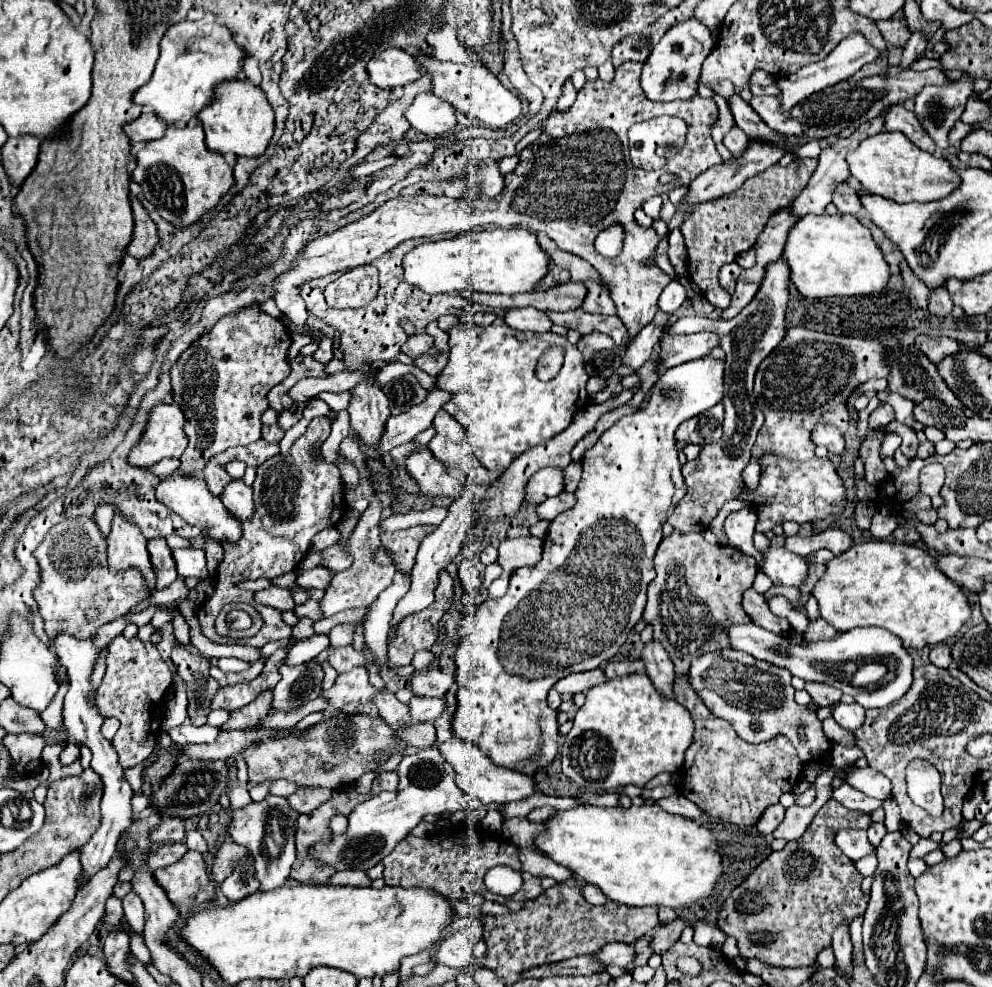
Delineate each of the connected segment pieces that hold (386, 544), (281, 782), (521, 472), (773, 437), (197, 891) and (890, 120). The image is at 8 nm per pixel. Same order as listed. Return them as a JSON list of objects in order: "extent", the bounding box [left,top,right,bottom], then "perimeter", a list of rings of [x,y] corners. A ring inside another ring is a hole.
[{"extent":[380,525,436,575],"perimeter":[[[416,525],[412,529],[394,531],[394,533],[382,533],[380,535],[382,547],[392,555],[392,559],[394,559],[400,573],[410,575],[410,571],[414,567],[414,557],[416,557],[420,541],[428,533],[432,533],[434,529],[436,529],[434,525]]]},{"extent":[270,779,302,795],"perimeter":[[[278,779],[278,781],[272,785],[270,793],[276,793],[276,795],[292,795],[292,793],[298,791],[300,787],[302,787],[302,785],[292,783],[292,781],[288,781],[288,779]]]},{"extent":[482,391,632,519],"perimeter":[[[622,391],[616,399],[608,399],[608,401],[600,403],[600,405],[588,405],[588,407],[580,409],[580,411],[572,417],[572,423],[568,425],[568,429],[564,429],[562,433],[554,435],[552,439],[548,439],[548,441],[544,441],[544,443],[540,443],[540,445],[536,445],[536,447],[524,451],[518,459],[514,459],[512,465],[508,467],[508,471],[504,473],[504,479],[500,479],[500,485],[494,485],[494,487],[490,489],[490,491],[492,491],[490,497],[494,497],[494,499],[490,499],[490,503],[488,503],[486,511],[482,513],[482,517],[490,517],[490,519],[514,517],[514,515],[518,513],[522,501],[524,501],[524,485],[526,485],[526,479],[530,479],[538,469],[548,467],[548,465],[554,465],[554,467],[562,467],[562,469],[564,469],[564,467],[572,461],[572,459],[570,459],[572,447],[574,447],[588,431],[594,429],[594,425],[596,425],[596,421],[600,419],[600,415],[602,415],[602,413],[608,413],[608,411],[620,407],[620,405],[626,405],[626,403],[630,401],[630,395],[632,395],[632,391]]]},{"extent":[752,327,890,461],"perimeter":[[[790,327],[786,331],[784,341],[760,363],[758,373],[756,373],[756,401],[766,421],[752,447],[752,457],[760,457],[764,451],[770,451],[770,453],[786,455],[798,461],[812,459],[814,457],[814,443],[810,439],[812,427],[822,421],[822,423],[832,423],[842,433],[846,433],[848,419],[850,419],[846,399],[860,383],[866,383],[868,379],[874,379],[874,377],[878,379],[888,377],[890,367],[886,363],[886,357],[888,357],[888,351],[878,341],[826,335],[826,333],[806,329],[806,327]]]},{"extent":[156,851,216,915],"perimeter":[[[188,851],[176,863],[156,869],[156,881],[182,915],[188,915],[216,895],[206,863],[198,851]]]},{"extent":[886,105,936,153],"perimeter":[[[890,105],[890,111],[886,113],[886,131],[900,131],[912,143],[916,143],[922,151],[928,151],[928,153],[936,151],[932,137],[924,131],[916,115],[912,111],[906,111],[902,105]]]}]

